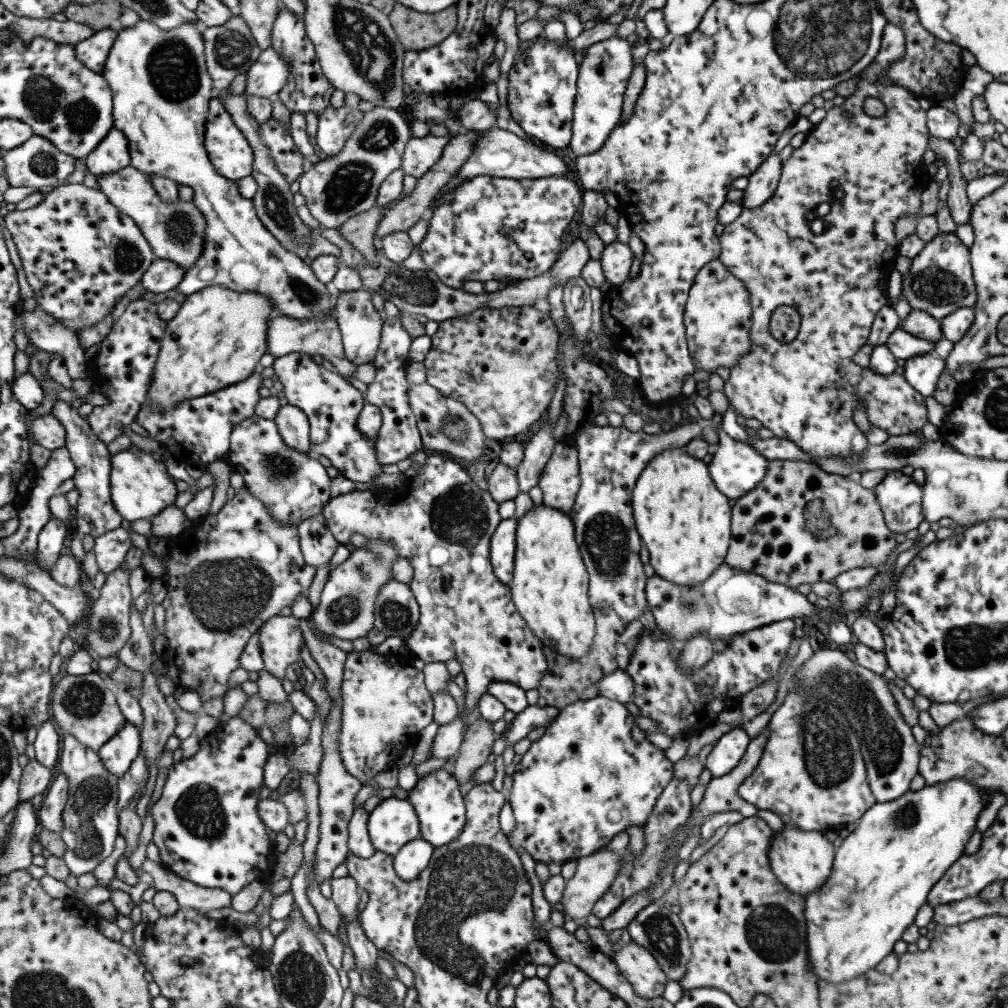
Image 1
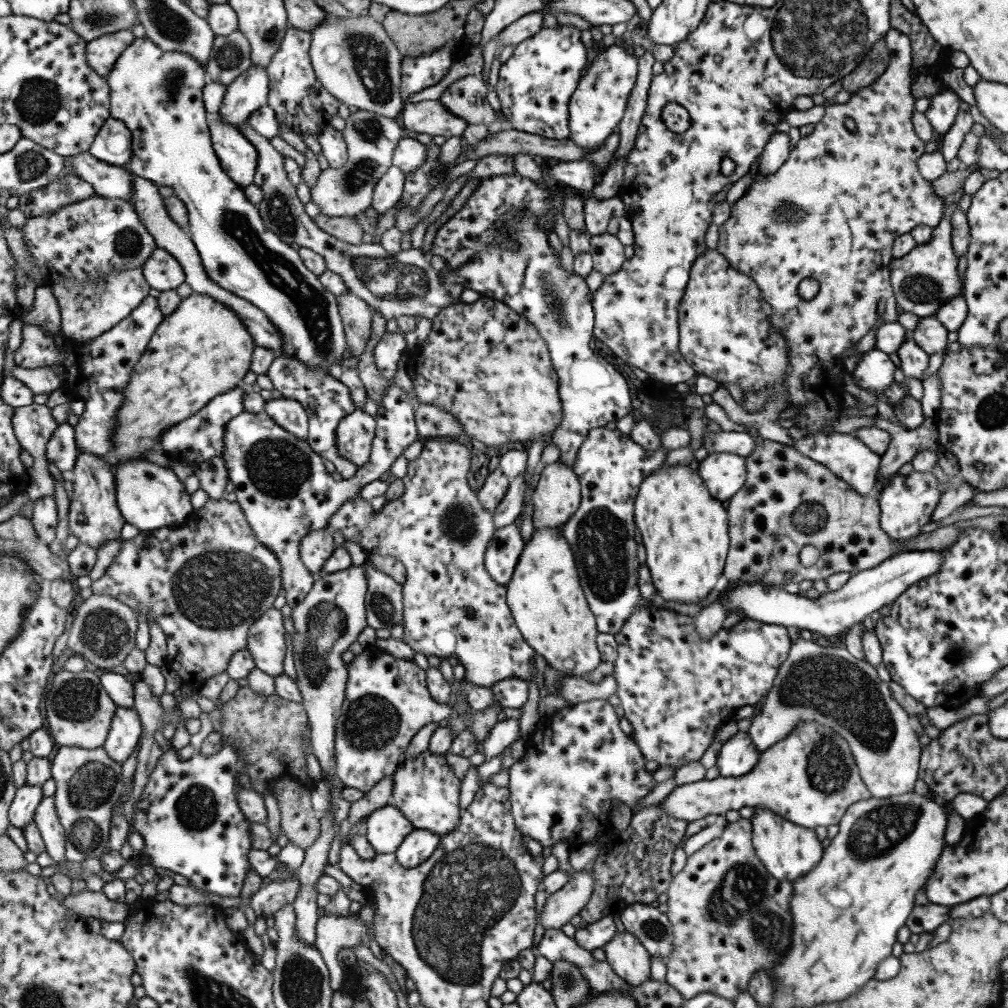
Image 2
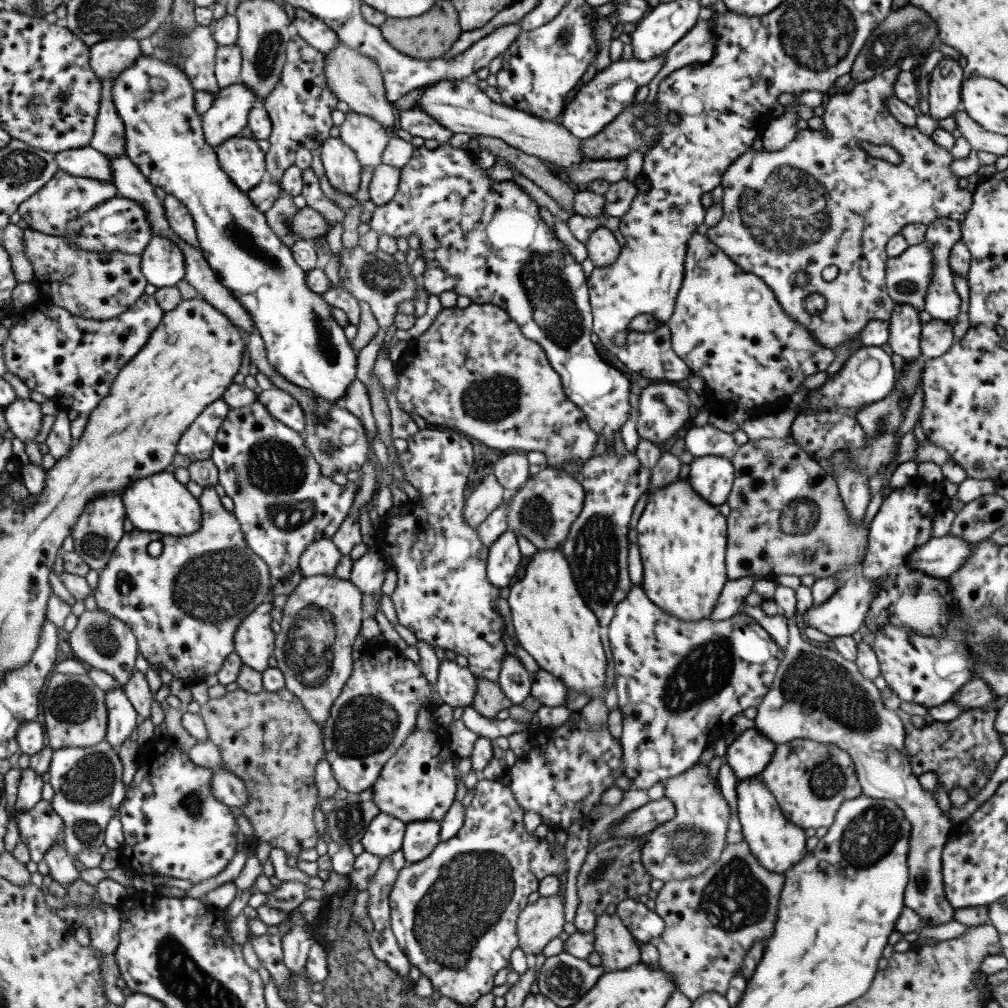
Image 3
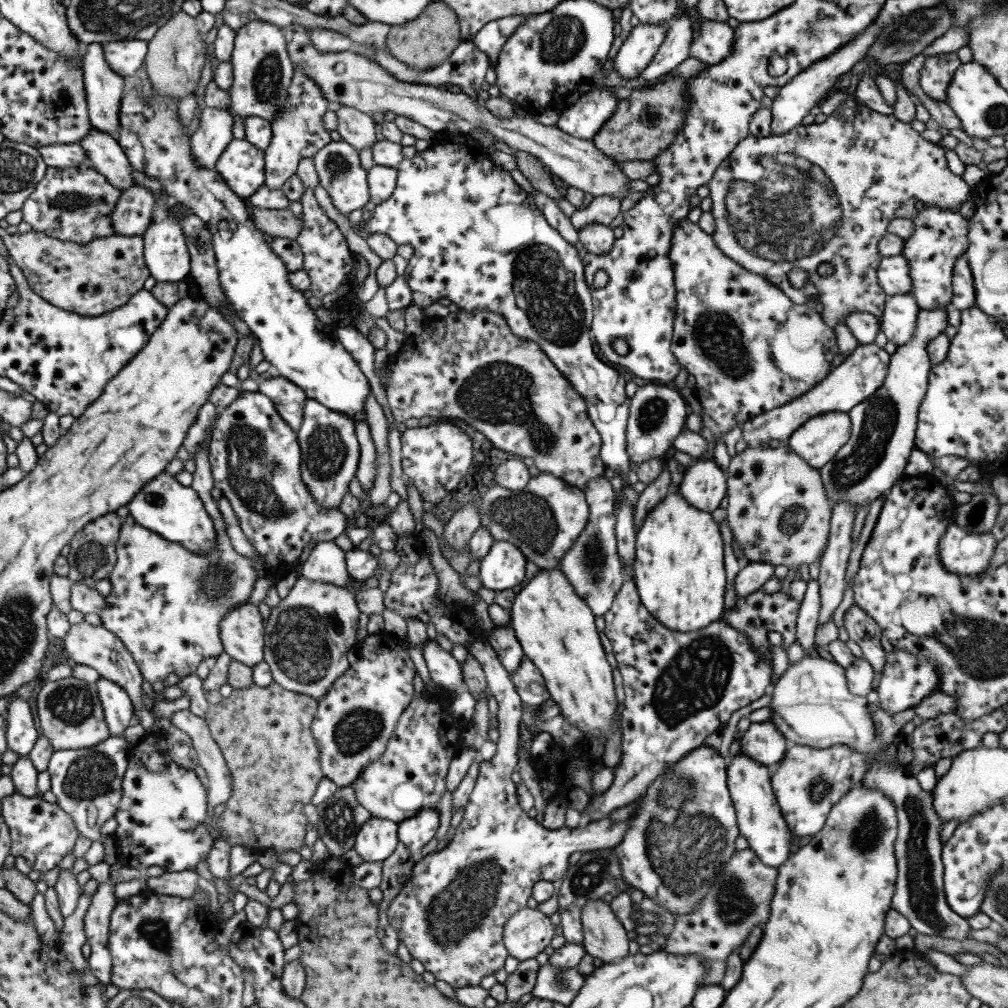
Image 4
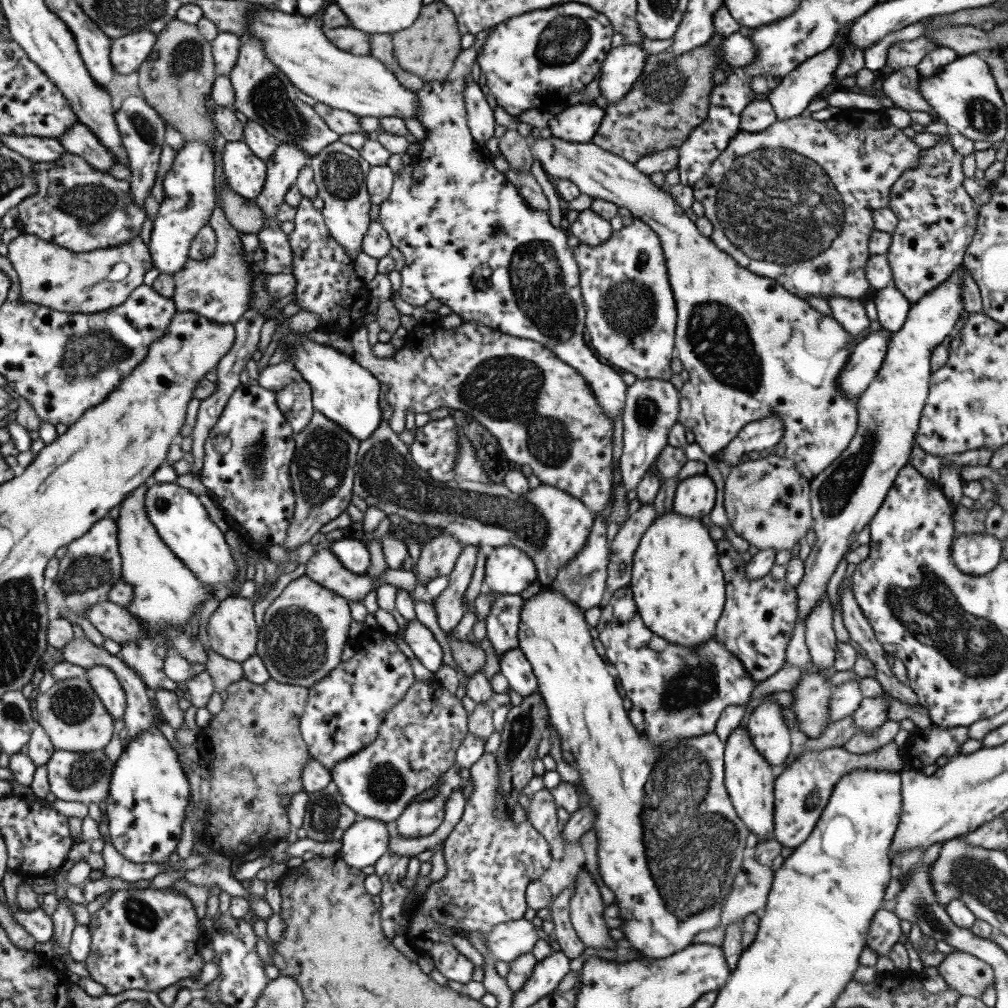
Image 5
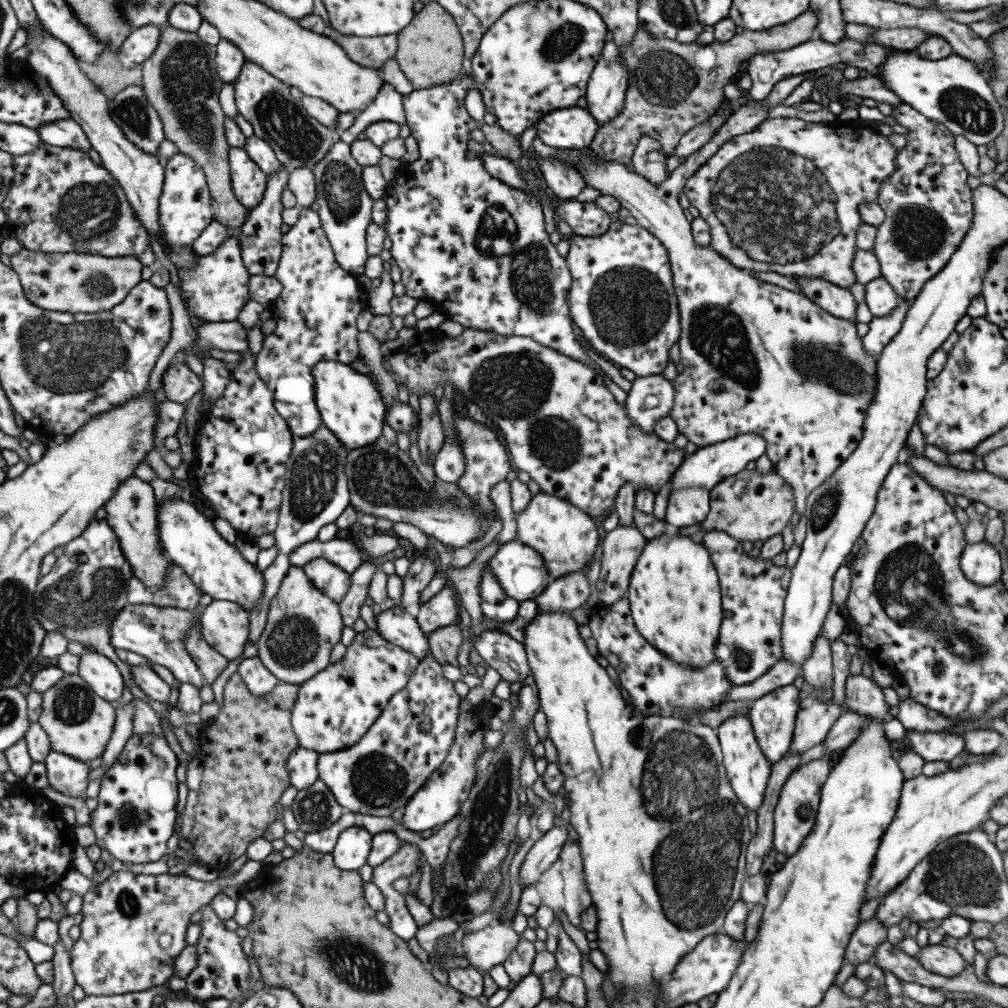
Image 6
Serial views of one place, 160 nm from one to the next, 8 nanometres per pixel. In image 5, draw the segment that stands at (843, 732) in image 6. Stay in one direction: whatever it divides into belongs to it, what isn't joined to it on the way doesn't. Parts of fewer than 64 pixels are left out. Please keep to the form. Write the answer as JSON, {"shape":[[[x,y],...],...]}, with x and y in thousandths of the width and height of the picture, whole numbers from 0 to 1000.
{"shape":[[[875,688],[868,692],[855,692],[851,701],[843,708],[849,725],[862,726],[879,715],[879,694],[883,688]]]}

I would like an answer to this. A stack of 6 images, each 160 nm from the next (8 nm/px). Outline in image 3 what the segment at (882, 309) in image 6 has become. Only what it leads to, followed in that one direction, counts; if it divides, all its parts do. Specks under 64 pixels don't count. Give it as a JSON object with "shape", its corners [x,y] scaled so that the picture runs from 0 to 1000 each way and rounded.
{"shape":[[[887,301],[880,317],[880,341],[898,358],[905,358],[913,352],[911,339],[915,321],[911,312],[912,309],[902,303]]]}

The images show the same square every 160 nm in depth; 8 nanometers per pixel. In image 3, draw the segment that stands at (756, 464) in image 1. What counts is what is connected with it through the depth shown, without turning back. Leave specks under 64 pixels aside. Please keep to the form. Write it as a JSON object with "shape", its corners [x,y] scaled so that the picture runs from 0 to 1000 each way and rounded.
{"shape":[[[689,453],[684,461],[681,477],[703,500],[712,503],[720,498],[729,470],[723,453]]]}

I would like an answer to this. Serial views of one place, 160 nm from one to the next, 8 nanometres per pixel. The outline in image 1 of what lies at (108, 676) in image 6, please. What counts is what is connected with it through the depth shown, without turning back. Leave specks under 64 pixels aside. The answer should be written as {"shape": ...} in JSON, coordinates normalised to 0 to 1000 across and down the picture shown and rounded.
{"shape":[[[124,715],[112,730],[95,744],[99,755],[110,768],[119,771],[139,746],[139,724]]]}

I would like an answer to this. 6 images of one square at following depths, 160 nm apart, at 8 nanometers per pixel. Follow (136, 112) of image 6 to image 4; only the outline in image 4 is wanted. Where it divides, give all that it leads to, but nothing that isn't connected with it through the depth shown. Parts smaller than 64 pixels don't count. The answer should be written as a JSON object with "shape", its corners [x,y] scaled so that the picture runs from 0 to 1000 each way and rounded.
{"shape":[[[132,184],[123,188],[116,197],[112,210],[109,212],[109,222],[112,223],[112,233],[125,235],[138,234],[150,222],[150,210],[153,193],[140,184]]]}

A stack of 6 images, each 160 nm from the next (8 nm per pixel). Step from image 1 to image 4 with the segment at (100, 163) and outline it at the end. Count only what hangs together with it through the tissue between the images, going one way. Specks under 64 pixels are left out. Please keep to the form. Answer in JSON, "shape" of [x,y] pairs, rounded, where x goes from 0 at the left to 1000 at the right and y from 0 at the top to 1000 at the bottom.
{"shape":[[[86,44],[81,63],[81,80],[90,125],[98,131],[112,131],[117,123],[117,106],[123,76],[114,73],[102,60],[99,44]]]}

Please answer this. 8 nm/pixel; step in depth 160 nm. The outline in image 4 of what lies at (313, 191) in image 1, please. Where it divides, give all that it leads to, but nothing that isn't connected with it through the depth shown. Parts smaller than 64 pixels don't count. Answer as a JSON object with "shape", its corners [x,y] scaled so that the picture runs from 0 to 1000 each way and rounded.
{"shape":[[[347,105],[331,110],[337,139],[346,142],[353,150],[368,147],[372,139],[372,124],[367,114],[356,111]]]}

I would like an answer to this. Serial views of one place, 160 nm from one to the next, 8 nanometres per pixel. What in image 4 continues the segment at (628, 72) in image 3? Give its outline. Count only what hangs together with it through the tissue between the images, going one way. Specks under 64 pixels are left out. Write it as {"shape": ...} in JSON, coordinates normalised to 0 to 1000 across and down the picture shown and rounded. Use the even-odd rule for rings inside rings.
{"shape":[[[678,13],[670,16],[661,30],[658,42],[654,46],[644,64],[633,77],[648,80],[654,75],[663,73],[670,65],[684,57],[684,47],[688,35],[686,18]],[[601,86],[580,87],[568,103],[556,110],[550,125],[564,135],[586,139],[608,113],[614,99]]]}

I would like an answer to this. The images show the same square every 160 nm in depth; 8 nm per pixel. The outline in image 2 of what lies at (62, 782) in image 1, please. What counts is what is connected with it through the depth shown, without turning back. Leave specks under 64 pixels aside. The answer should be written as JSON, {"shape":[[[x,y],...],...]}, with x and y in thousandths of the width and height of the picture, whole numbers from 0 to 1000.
{"shape":[[[52,790],[42,791],[42,795],[35,803],[33,814],[37,818],[44,844],[47,845],[49,851],[59,857],[65,857],[64,824],[55,808]]]}

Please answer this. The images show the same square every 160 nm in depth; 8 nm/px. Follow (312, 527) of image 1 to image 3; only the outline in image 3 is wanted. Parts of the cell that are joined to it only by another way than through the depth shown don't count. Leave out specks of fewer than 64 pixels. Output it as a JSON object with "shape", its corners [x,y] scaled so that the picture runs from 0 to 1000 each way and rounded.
{"shape":[[[328,535],[311,537],[301,545],[297,553],[296,563],[298,569],[300,572],[316,569],[329,571],[338,551],[336,545],[329,540]]]}

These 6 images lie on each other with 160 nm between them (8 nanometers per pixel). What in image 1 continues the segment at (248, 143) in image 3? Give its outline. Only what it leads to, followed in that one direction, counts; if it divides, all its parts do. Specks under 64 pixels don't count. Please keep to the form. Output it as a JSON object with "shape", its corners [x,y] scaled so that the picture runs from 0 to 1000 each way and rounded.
{"shape":[[[210,96],[206,101],[206,110],[203,118],[203,131],[201,145],[203,146],[205,157],[211,164],[213,171],[221,177],[234,182],[238,177],[243,177],[249,173],[250,149],[239,133],[239,130],[231,123],[229,116],[225,113],[219,100]]]}

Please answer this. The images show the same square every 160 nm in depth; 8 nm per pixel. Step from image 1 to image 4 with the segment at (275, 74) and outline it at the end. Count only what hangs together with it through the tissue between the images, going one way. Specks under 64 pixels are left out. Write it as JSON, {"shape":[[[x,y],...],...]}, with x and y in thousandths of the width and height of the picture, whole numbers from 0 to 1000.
{"shape":[[[203,105],[199,109],[197,124],[187,137],[190,158],[197,167],[212,167],[223,144],[231,139],[229,124],[232,118],[233,113],[229,107]]]}

